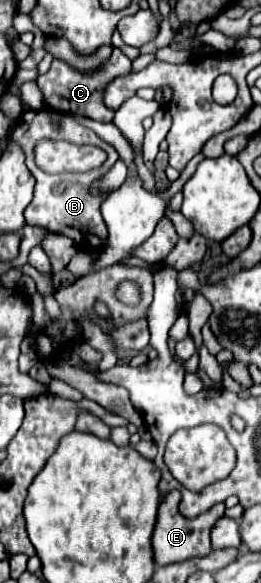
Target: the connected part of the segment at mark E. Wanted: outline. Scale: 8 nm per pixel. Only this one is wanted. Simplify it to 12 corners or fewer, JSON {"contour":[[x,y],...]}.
{"contour":[[177,491],[159,505],[155,563],[207,555],[213,525],[183,517]]}

